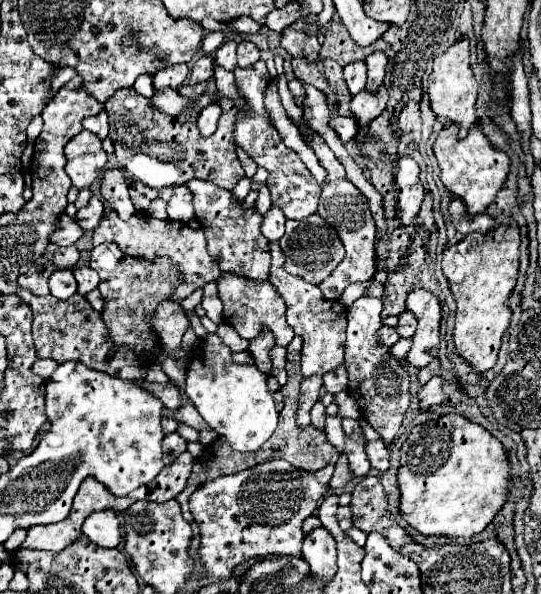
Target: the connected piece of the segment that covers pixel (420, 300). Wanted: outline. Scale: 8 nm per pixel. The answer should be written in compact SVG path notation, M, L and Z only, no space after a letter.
M416 288L408 294L406 310L414 314L418 326L412 336L412 346L404 360L412 368L422 368L438 356L438 346L440 346L438 328L442 320L442 306L432 292Z

